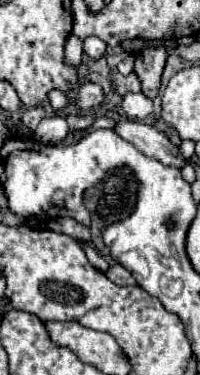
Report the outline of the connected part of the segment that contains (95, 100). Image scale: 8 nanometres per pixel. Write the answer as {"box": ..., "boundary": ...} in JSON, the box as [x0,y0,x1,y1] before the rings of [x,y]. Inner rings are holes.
{"box":[75,83,103,109],"boundary":[[[83,83],[79,85],[77,89],[77,97],[75,97],[75,103],[77,107],[81,109],[93,109],[93,107],[99,107],[103,103],[103,89],[95,83]]]}

